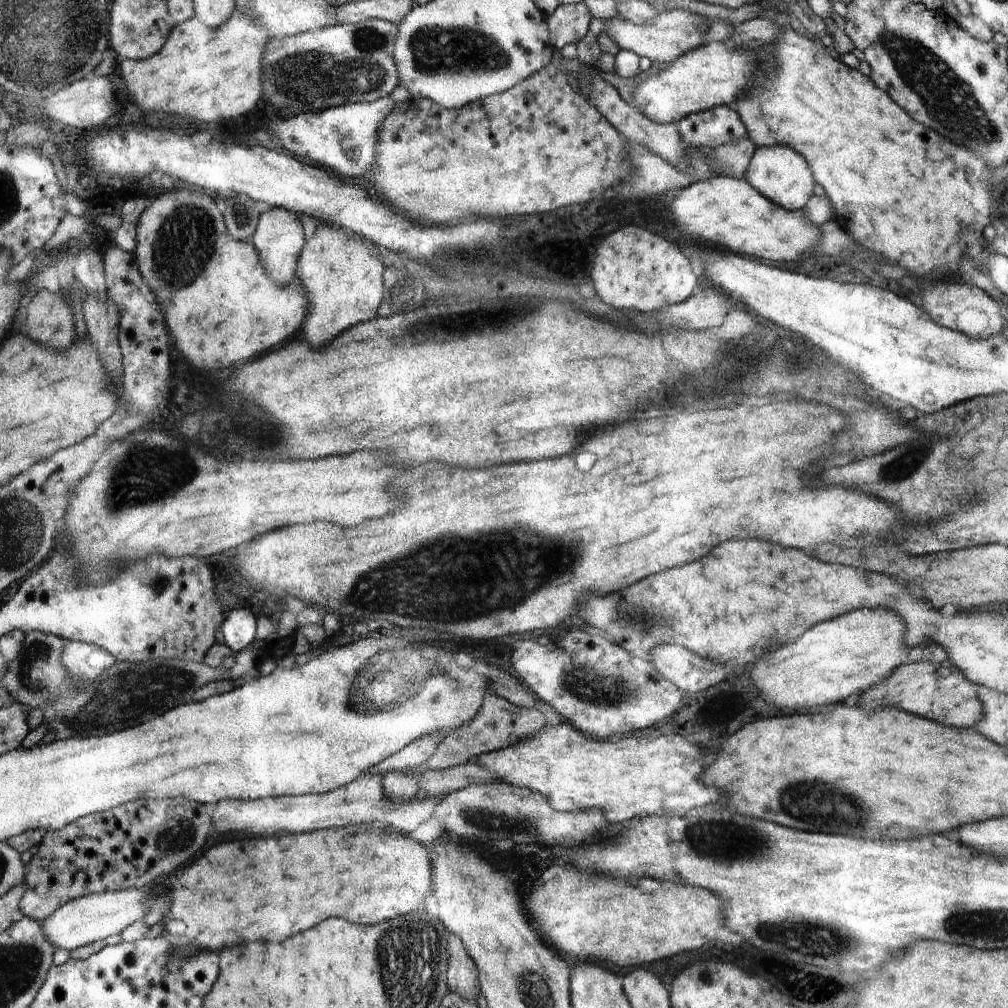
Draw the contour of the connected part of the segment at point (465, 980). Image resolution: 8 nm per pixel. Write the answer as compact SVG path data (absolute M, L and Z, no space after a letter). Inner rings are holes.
M452 936L448 940L452 944L452 968L448 968L448 988L459 993L467 1000L474 1000L479 996L479 971L460 938Z

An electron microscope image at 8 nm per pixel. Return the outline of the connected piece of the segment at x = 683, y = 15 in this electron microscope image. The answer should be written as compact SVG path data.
M672 9L658 13L658 18L652 20L650 24L646 22L646 24L637 25L620 17L607 19L605 33L616 40L620 49L632 51L639 57L646 56L652 63L656 61L670 64L670 62L676 62L680 56L686 55L687 52L695 51L696 48L706 44L703 36L709 29L709 20L706 17L690 10Z

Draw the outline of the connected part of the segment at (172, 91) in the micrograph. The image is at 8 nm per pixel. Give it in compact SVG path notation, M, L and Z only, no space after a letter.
M238 9L235 15L228 20L228 22L221 28L210 28L204 24L197 16L192 20L184 22L175 28L170 39L168 39L167 47L158 55L152 56L152 58L142 60L130 60L126 59L118 66L118 74L125 80L125 84L129 90L129 94L134 96L134 101L143 112L166 112L166 114L178 114L180 118L186 118L186 120L194 120L196 124L214 124L214 122L224 122L224 120L236 120L240 116L244 116L246 112L250 112L256 102L260 100L262 92L264 92L263 78L260 78L260 68L263 68L265 59L267 58L267 52L269 51L269 45L273 39L272 34L268 32L268 28L264 28L264 24L256 24L256 20L252 16L244 16Z

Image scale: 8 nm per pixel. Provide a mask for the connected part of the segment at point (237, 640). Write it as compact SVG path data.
M233 609L223 624L225 642L236 654L251 646L257 634L257 618L249 609Z

